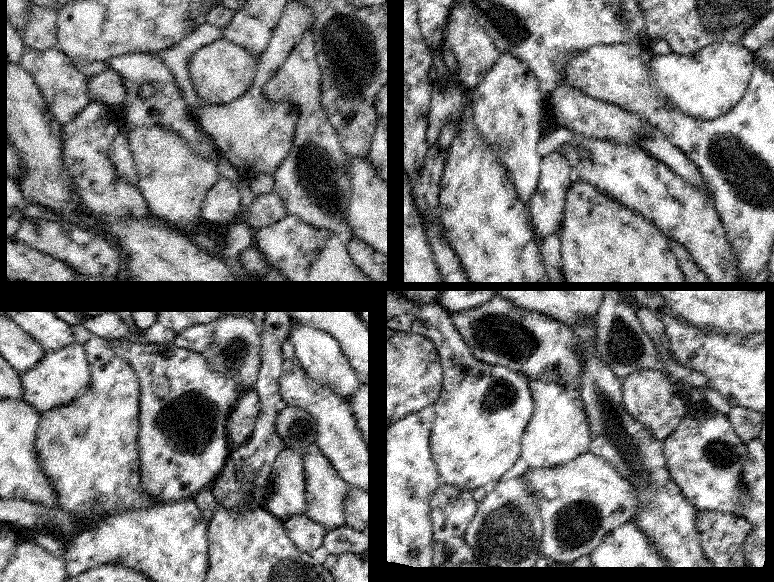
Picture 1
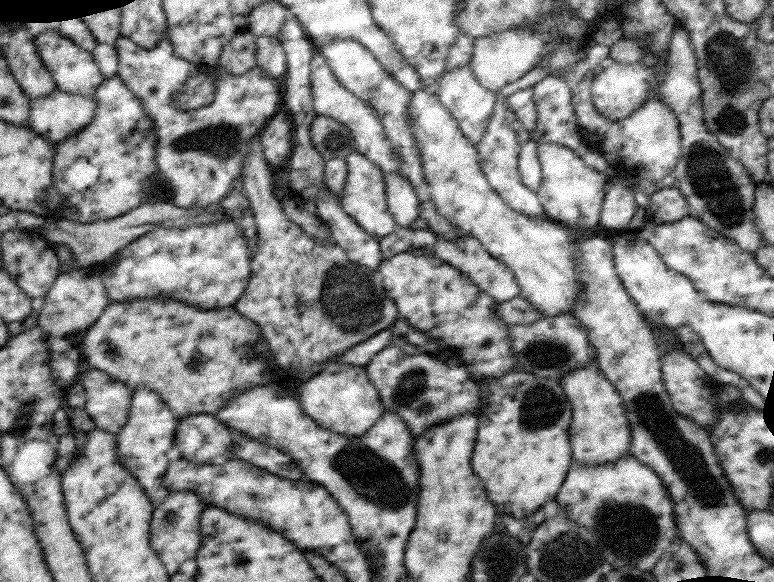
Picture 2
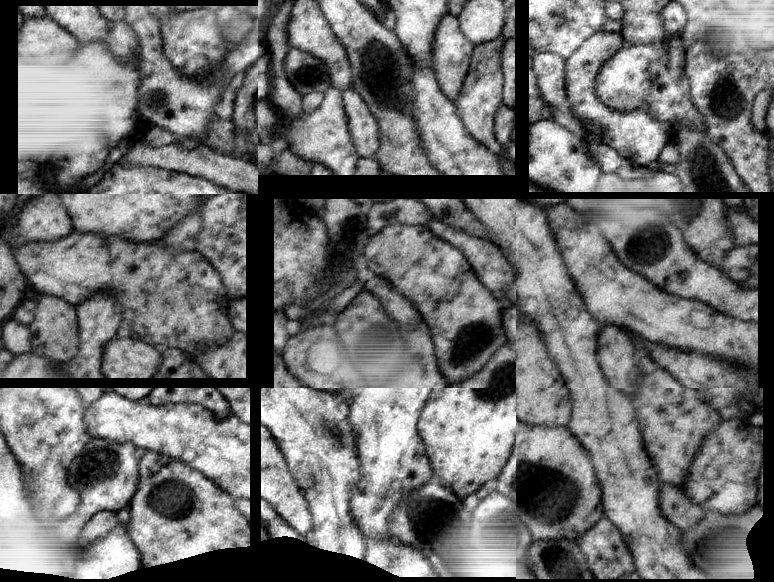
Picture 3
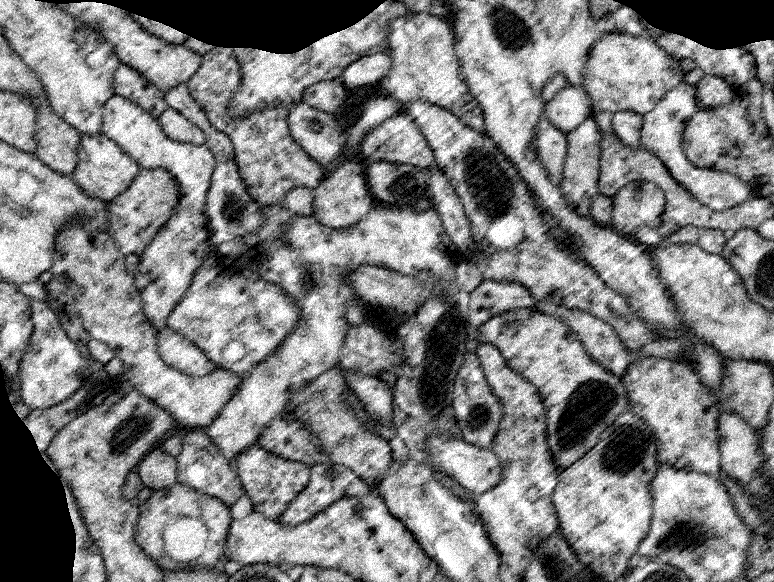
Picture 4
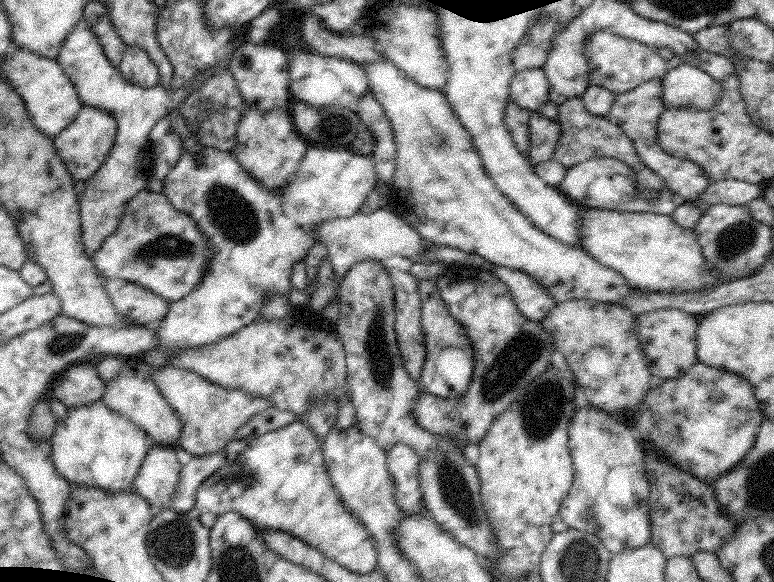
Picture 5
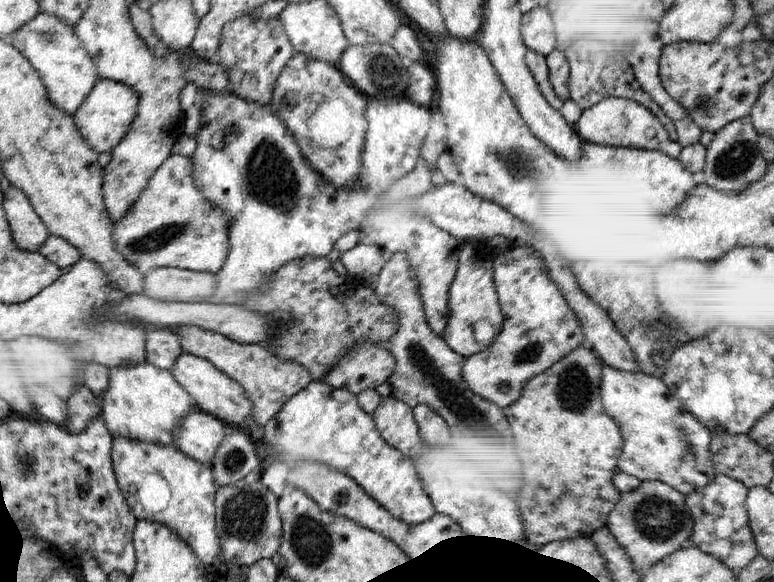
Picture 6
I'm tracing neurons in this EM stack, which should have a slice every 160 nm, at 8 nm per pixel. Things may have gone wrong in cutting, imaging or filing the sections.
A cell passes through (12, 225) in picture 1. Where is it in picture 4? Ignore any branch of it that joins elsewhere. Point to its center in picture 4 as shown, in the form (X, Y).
(489, 298)

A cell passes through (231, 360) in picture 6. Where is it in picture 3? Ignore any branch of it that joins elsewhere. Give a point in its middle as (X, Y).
(127, 362)

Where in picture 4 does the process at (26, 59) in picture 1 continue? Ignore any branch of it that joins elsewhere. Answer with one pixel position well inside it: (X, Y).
(550, 142)

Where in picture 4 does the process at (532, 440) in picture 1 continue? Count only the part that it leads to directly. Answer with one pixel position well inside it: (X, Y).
(666, 394)

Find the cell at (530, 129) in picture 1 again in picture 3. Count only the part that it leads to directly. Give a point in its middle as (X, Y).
(98, 316)

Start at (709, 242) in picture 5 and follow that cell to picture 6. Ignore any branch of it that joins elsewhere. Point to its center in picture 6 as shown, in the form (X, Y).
(733, 161)

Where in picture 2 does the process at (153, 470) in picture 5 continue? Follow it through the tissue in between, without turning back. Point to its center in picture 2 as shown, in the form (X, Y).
(302, 511)

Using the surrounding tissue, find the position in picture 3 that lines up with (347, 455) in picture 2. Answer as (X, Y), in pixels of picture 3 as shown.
(298, 404)

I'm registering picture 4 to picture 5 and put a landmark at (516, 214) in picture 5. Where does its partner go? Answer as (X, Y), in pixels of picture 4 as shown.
(574, 251)

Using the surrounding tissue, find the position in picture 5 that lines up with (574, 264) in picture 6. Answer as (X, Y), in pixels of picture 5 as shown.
(538, 300)

